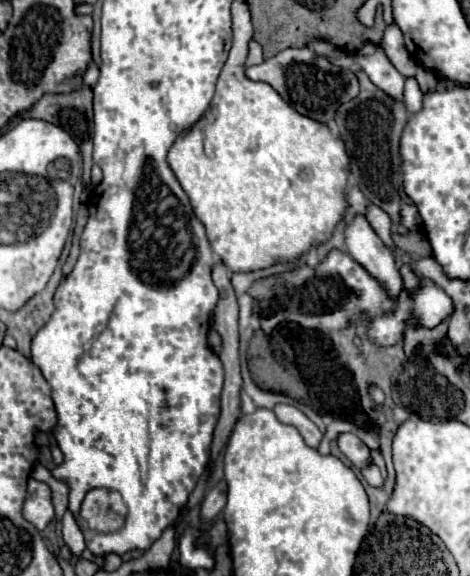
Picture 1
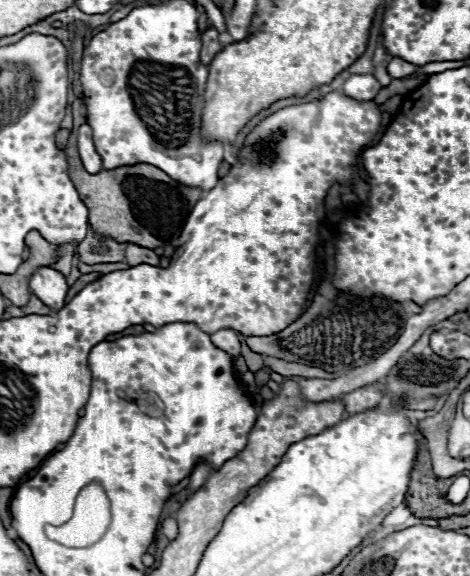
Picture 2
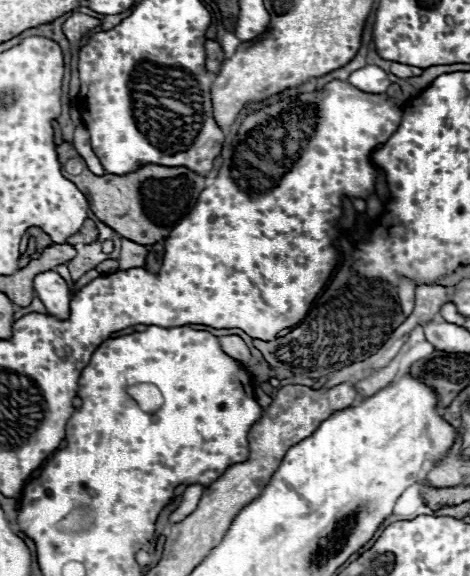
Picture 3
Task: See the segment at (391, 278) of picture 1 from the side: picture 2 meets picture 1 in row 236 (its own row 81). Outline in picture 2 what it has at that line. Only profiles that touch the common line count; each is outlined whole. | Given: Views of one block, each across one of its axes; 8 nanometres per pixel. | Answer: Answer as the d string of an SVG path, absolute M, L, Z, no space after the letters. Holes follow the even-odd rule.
M352 74L344 82L344 94L354 98L354 100L372 100L380 92L380 82L376 80L374 74Z

